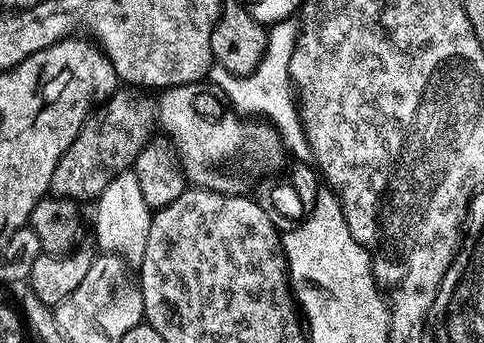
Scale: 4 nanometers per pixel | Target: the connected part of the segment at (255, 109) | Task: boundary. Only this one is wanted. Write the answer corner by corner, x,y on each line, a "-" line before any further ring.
285,20
275,23
268,30
268,47
264,53
264,59
252,74
237,76
222,66
213,65
210,71
211,85
227,99
235,113
241,116
261,114
264,120
272,123
276,114
288,114
288,110
292,110
293,106
298,104
290,74
290,56
294,56
297,33
298,26
295,21

